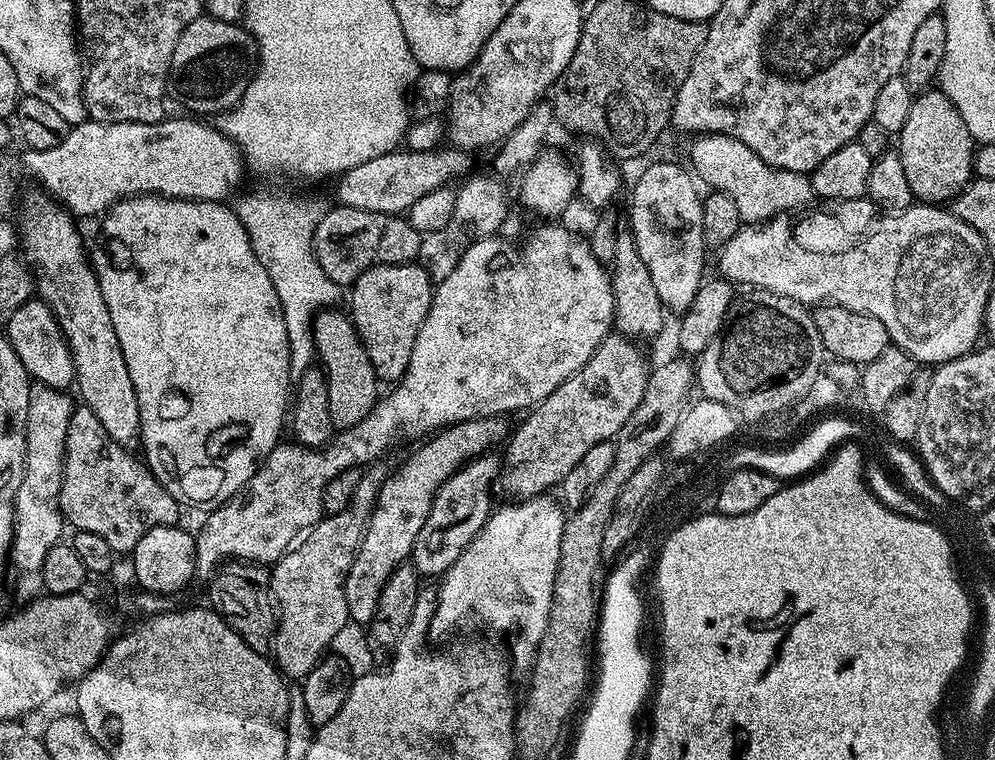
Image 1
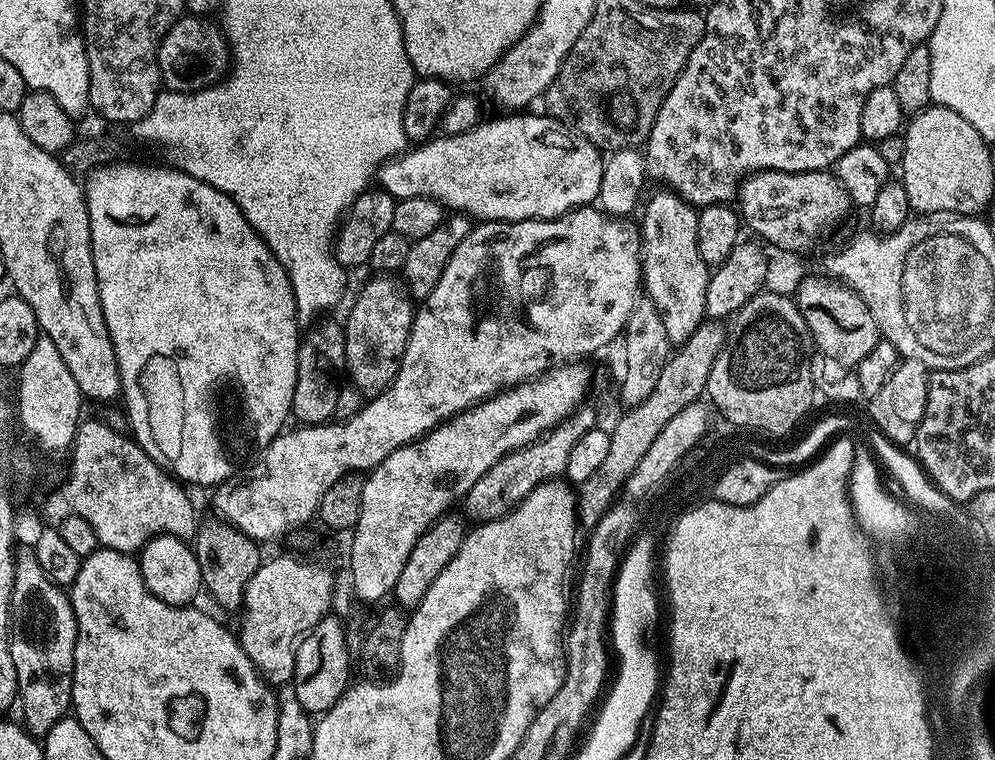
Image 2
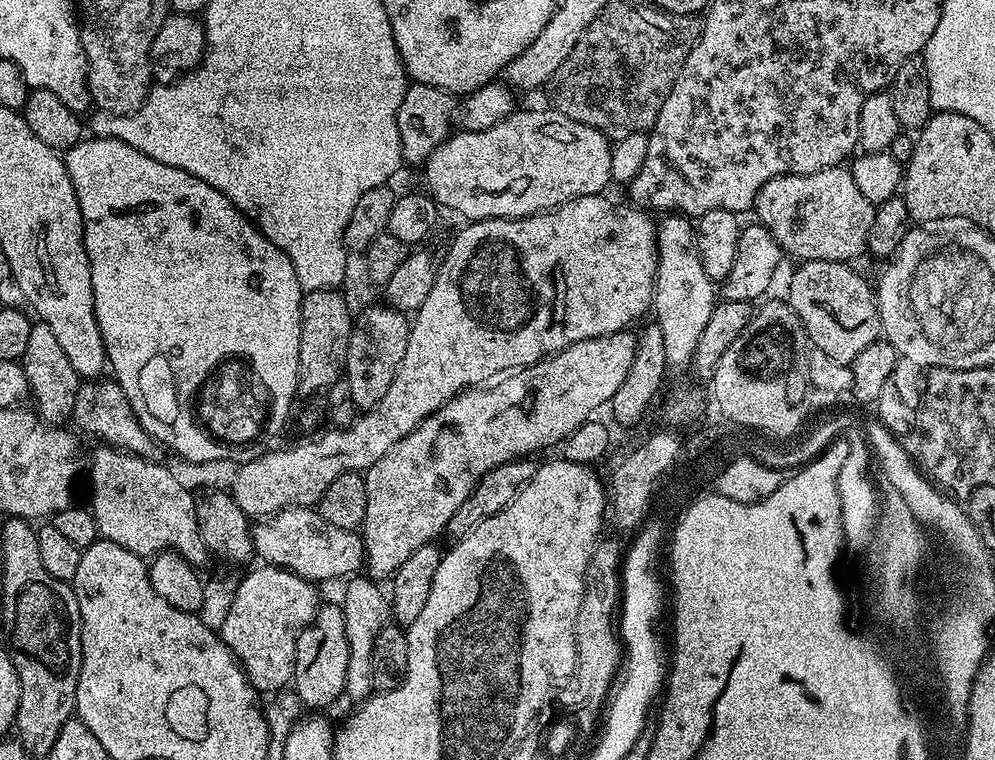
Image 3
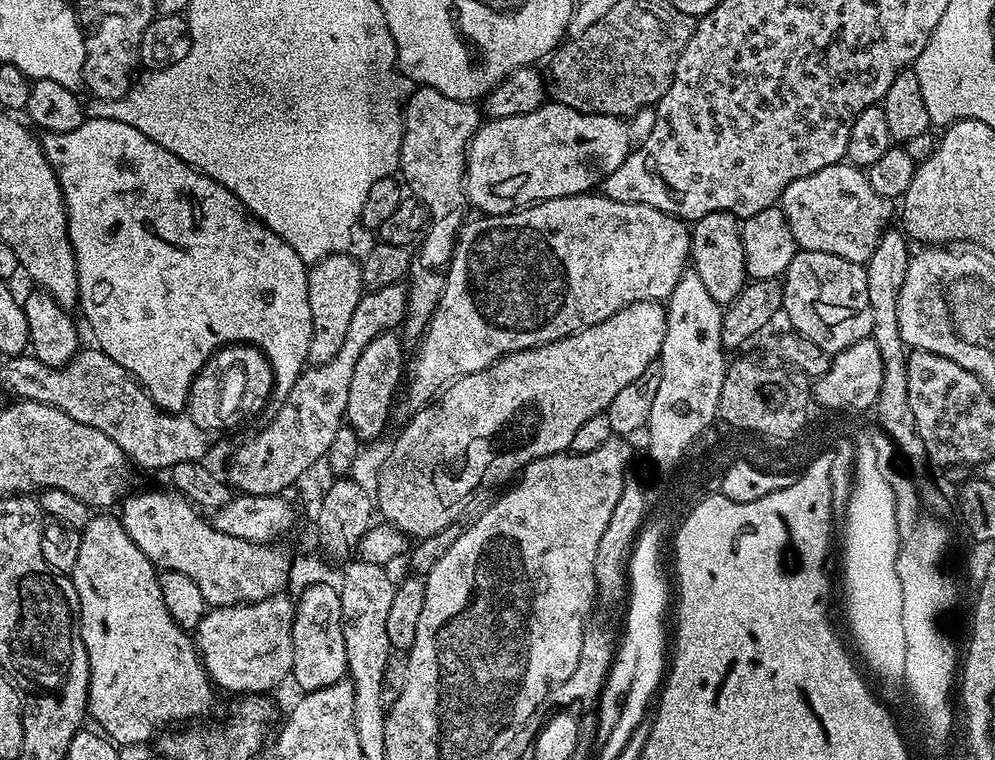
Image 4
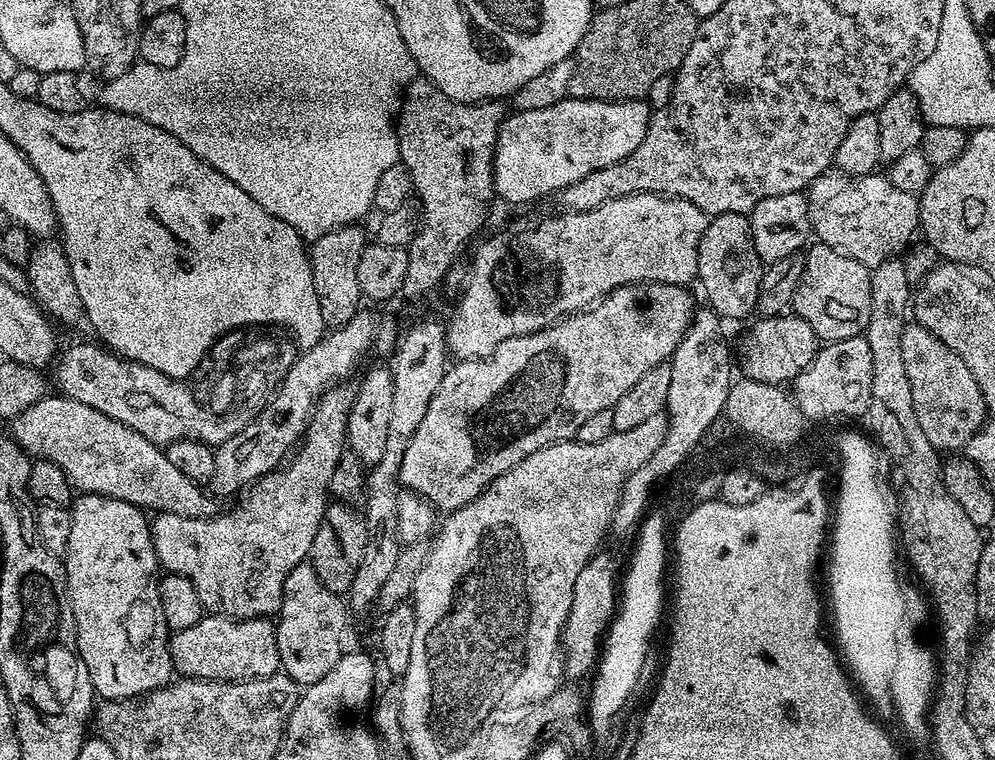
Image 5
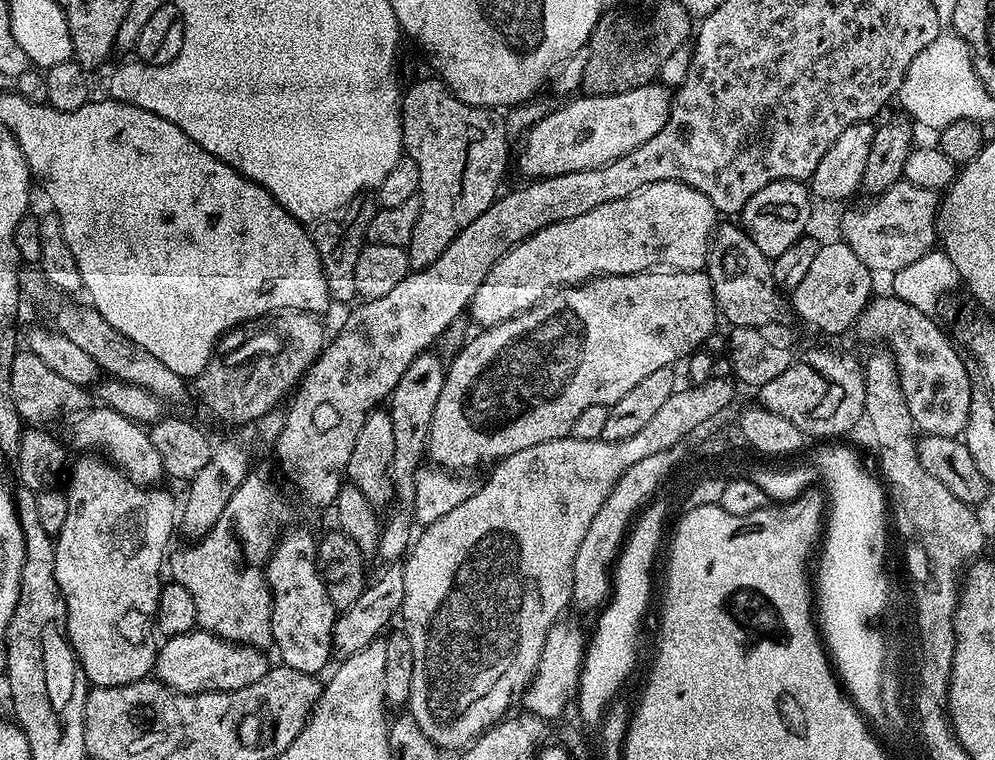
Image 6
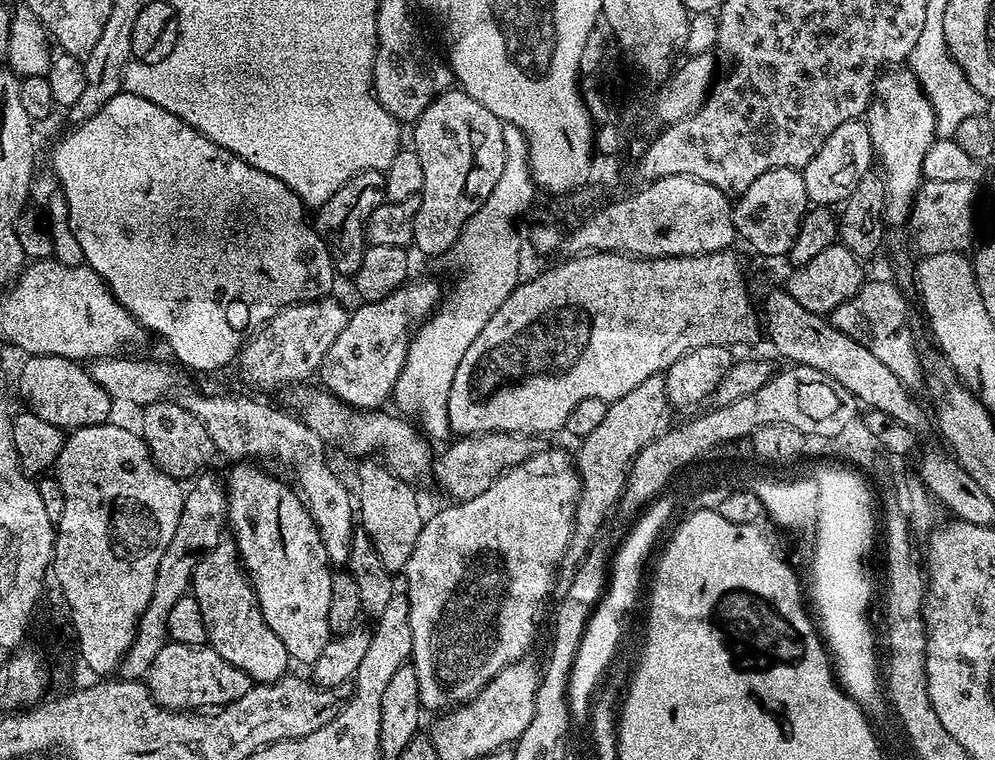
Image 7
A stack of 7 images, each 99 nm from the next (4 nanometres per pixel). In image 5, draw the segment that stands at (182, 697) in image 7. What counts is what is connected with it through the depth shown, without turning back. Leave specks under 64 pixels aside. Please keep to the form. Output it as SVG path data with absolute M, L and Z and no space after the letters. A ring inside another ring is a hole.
M205 614L201 620L194 622L187 630L173 632L170 636L168 652L172 656L173 669L181 677L190 680L261 680L267 676L277 675L281 671L276 625L271 619L234 620L231 616Z

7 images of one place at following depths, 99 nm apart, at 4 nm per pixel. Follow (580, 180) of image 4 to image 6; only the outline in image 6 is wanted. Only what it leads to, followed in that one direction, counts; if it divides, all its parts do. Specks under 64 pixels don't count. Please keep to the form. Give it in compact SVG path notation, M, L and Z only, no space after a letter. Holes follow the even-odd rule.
M653 82L626 90L626 94L609 96L577 95L561 108L541 115L540 119L527 129L520 148L520 157L514 164L520 167L524 178L557 176L563 172L581 172L591 168L605 168L610 162L633 152L642 142L650 142L662 126L666 126L672 113L673 93Z

